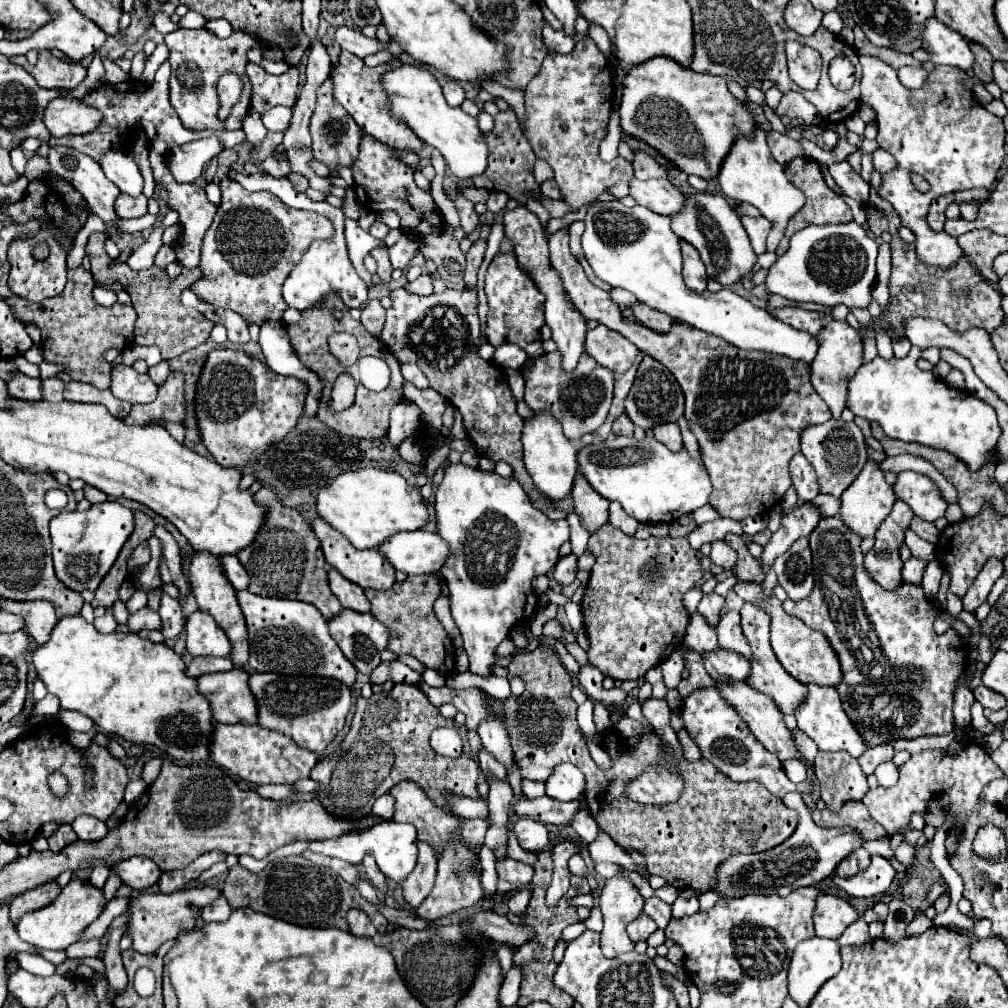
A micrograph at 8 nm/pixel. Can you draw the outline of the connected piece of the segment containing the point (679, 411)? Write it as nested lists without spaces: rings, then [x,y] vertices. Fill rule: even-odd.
[[[644,356],[638,366],[636,380],[626,398],[626,414],[634,422],[634,426],[640,426],[644,430],[652,430],[656,428],[656,424],[678,422],[684,416],[684,392],[680,384],[672,376],[672,372],[668,372],[668,368],[664,368],[650,356]]]

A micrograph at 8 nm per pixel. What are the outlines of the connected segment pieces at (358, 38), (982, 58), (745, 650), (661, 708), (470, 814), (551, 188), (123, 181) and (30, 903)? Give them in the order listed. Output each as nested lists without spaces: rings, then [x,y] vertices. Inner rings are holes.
[[[348,26],[336,28],[336,32],[334,32],[334,42],[336,42],[342,50],[348,50],[348,52],[356,54],[358,58],[366,58],[368,54],[374,54],[374,52],[384,50],[384,48],[388,48],[394,56],[398,56],[398,54],[402,52],[396,42],[382,44],[382,42],[378,42],[376,38],[366,38],[360,30],[354,30],[354,28],[348,28]]]
[[[970,42],[970,48],[972,48],[974,60],[976,60],[976,64],[974,64],[974,68],[972,68],[974,78],[980,80],[982,84],[990,82],[990,80],[992,80],[992,62],[994,62],[992,54],[988,54],[988,50],[982,48],[980,44],[972,44],[972,42]]]
[[[730,610],[724,616],[720,616],[720,620],[716,624],[716,630],[718,630],[718,644],[722,648],[740,652],[746,658],[752,656],[750,646],[748,646],[744,634],[742,634],[742,628],[740,628],[740,614],[736,610]]]
[[[646,700],[646,702],[642,702],[642,712],[644,712],[646,720],[656,728],[656,734],[672,748],[670,754],[676,758],[682,758],[682,750],[680,750],[676,732],[670,728],[672,710],[668,708],[666,700]]]
[[[448,796],[446,810],[456,814],[458,818],[486,818],[488,816],[488,800],[484,798],[468,798],[468,796]]]
[[[546,180],[544,184],[540,184],[540,194],[542,196],[548,196],[548,198],[554,198],[554,200],[560,200],[562,198],[554,180]]]
[[[108,150],[106,156],[100,162],[106,178],[114,182],[120,192],[128,196],[140,196],[142,194],[142,174],[134,162],[134,158],[126,152],[114,152]]]
[[[52,880],[48,884],[36,886],[34,890],[22,892],[20,896],[14,896],[12,902],[10,902],[10,918],[12,918],[12,922],[16,922],[24,912],[38,910],[38,908],[50,904],[52,898],[56,898],[58,892],[60,892],[60,886],[58,886],[56,880]]]

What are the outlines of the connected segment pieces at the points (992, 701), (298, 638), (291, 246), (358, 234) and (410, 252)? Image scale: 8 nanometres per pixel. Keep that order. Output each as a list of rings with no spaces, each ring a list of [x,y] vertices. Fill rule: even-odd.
[[[984,684],[976,686],[972,692],[974,692],[976,700],[978,700],[984,708],[990,708],[990,710],[1000,710],[1000,708],[1004,708],[1004,706],[1006,706],[1004,696],[1000,696],[998,692],[992,692],[992,690],[990,690],[990,688],[986,688]]]
[[[238,590],[238,604],[246,618],[248,626],[248,638],[250,638],[250,660],[248,668],[252,672],[274,672],[282,676],[324,676],[332,680],[340,680],[342,684],[348,684],[348,688],[356,682],[356,668],[348,662],[348,658],[342,654],[338,644],[328,632],[328,624],[324,616],[318,612],[316,606],[304,604],[298,600],[284,600],[284,598],[262,598],[248,590]]]
[[[222,178],[220,188],[222,202],[202,244],[202,280],[190,290],[206,304],[238,312],[248,324],[282,320],[288,308],[282,298],[284,280],[312,242],[334,236],[334,226],[320,214],[286,206],[272,192],[248,192],[228,178]]]
[[[346,218],[346,242],[348,242],[348,254],[350,260],[358,272],[358,276],[368,284],[368,288],[372,288],[370,284],[370,274],[366,270],[362,270],[362,258],[372,252],[374,248],[380,246],[380,240],[376,240],[374,236],[370,236],[368,232],[364,232],[356,220]]]
[[[404,232],[402,238],[392,248],[388,248],[392,266],[396,266],[400,270],[406,270],[410,266],[412,258],[414,258],[416,250],[418,250],[418,236],[412,236],[410,232]]]

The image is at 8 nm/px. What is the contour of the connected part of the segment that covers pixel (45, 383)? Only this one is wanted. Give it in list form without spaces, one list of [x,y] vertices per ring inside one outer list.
[[[46,378],[42,380],[42,400],[48,402],[61,402],[63,397],[64,383],[60,378]]]

